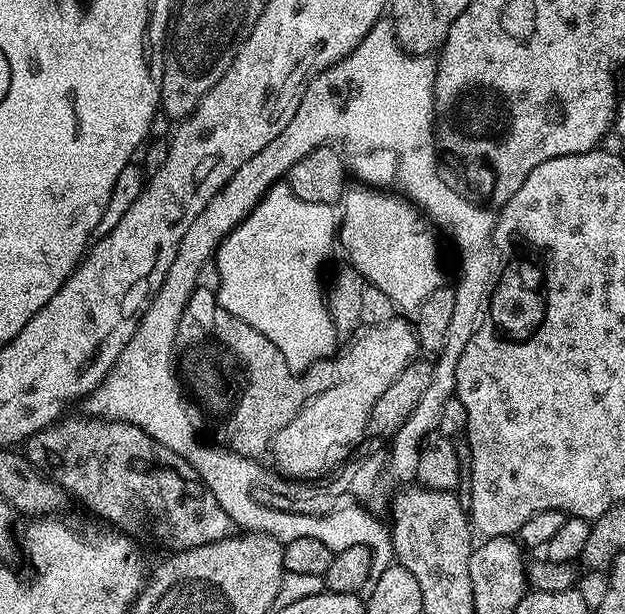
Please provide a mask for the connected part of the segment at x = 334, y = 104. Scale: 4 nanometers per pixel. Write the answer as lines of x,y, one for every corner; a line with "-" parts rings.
382,19
370,30
366,39
362,39
362,43
358,43
358,47
354,47
354,51
350,55
346,55
337,65
331,65
313,79
298,103
298,111
294,111
294,119
290,123
286,123
286,131
282,131
278,135
278,139
274,139
269,145
262,147
262,151
258,155
254,155
254,159
246,159
246,163
242,163
242,167
238,167
238,171
234,171
234,179
230,179
230,183
226,183
226,187
222,187
218,191
218,195
214,195
214,199
210,199
210,203
206,203
206,207
202,207
202,215
198,215
198,219
194,219
194,223
190,223
186,235
182,235
182,239
178,243
174,263
170,263
170,271
166,271
166,279
162,279
162,287
152,296
151,301
148,302
148,308
140,316
140,322
130,343
126,343
126,347
122,351
122,355
118,355
114,367
102,379
99,390
89,393
83,402
85,411
92,416
89,418
103,419
108,423
125,421
126,424
141,429
146,436
153,437
162,448
169,449
170,452
177,453
180,457
185,457
192,464
193,471
197,473
193,474
212,492
214,499
218,499
218,503
222,503
222,511
226,511
226,515
230,515
230,519
234,519
234,523
241,530
249,533
265,533
278,539
281,543
303,537
319,539
322,543
326,543
326,547
330,547
334,551
365,545
367,549
372,550
375,568
380,571
387,569
394,561
392,534
384,521
372,521
372,517
364,517
364,513
356,513
356,509
348,509
348,513
336,513
336,517
328,517
322,521
316,521
313,518
288,517
288,514
273,513
269,509
254,506
252,501
248,501
248,497
244,497
241,480
238,476
238,466
244,465
243,461
229,457
222,452
213,452
204,448
204,397
198,397
198,363
192,363
192,365
182,363
188,357
188,353
182,355
182,347
176,347
174,343
175,320
179,317
180,309
187,306
191,293
201,284
200,272
207,265
209,268
220,244
227,239
228,234
237,225
243,223
273,185
281,179
287,178
288,172
300,159
320,146
337,145
341,150
348,149
346,157
350,162
351,172
353,169
364,180
361,182
365,186
387,187
392,191
399,190
407,200
422,211
423,216
433,226
441,225
456,240
456,249
460,252
460,278
456,283
454,282
454,313
450,318
450,329
449,334
446,335
444,348
439,351
433,364
433,378
430,379
430,387
423,392
422,399
419,400
413,413
390,441
391,449
396,452
396,463
405,470
414,471
418,467
421,449
424,448
428,438
437,432
446,399
453,397
456,392
458,359
462,355
466,343
470,343
472,332
480,326
480,322
485,316
488,302
492,300
492,292
496,289
497,281
500,280
502,268
501,254
492,243
494,221
489,210
467,196
464,196
465,198
456,197
455,191
448,189
447,183
440,181
439,175
436,174
438,153
434,148
434,114
432,111
432,84
436,81
436,66
437,62
431,56
413,57
412,54
404,52
396,42
396,33
392,30
391,20

